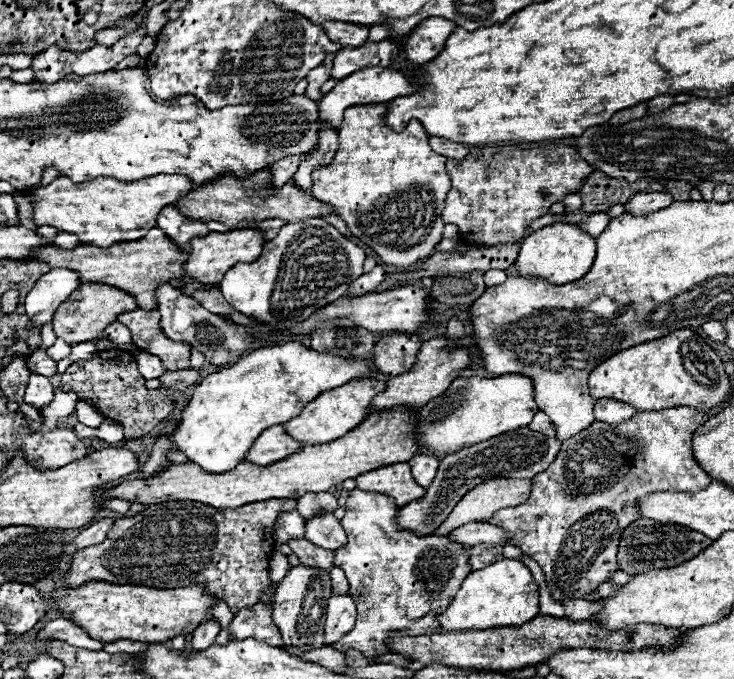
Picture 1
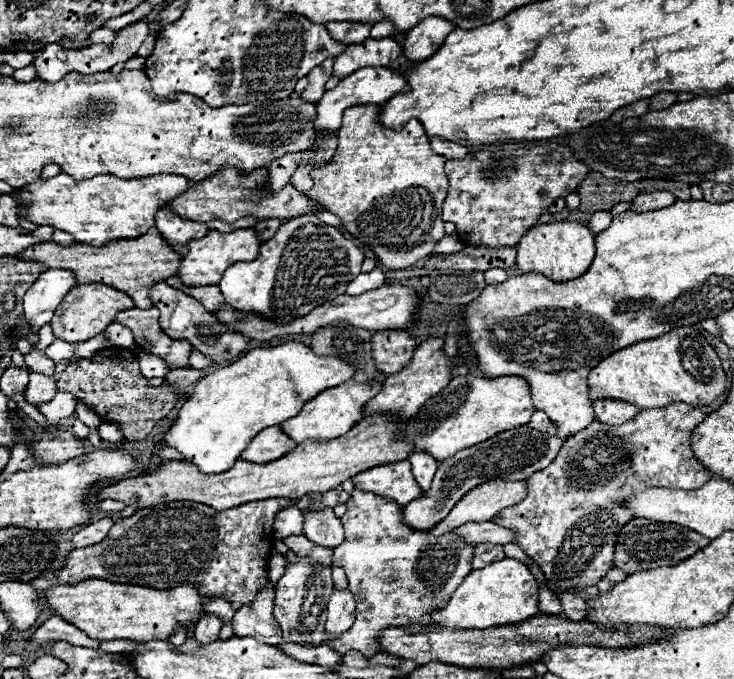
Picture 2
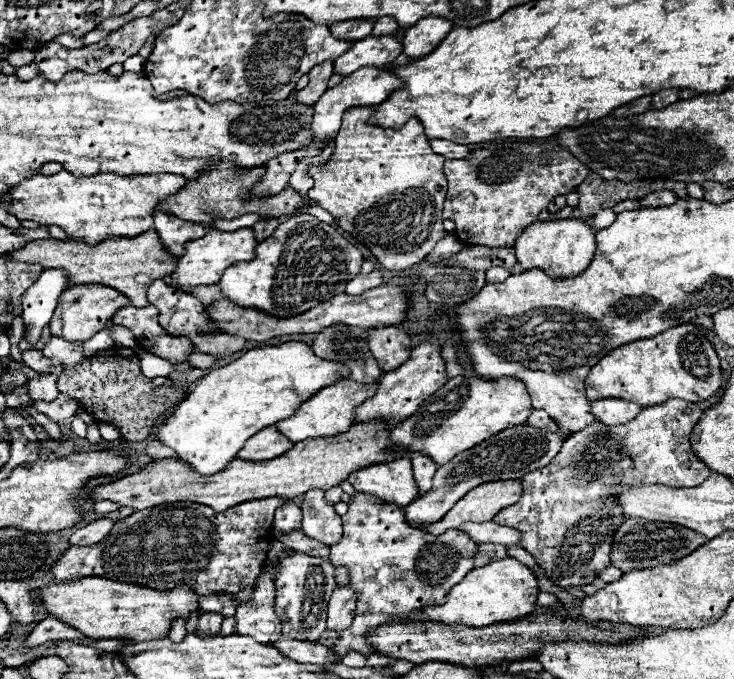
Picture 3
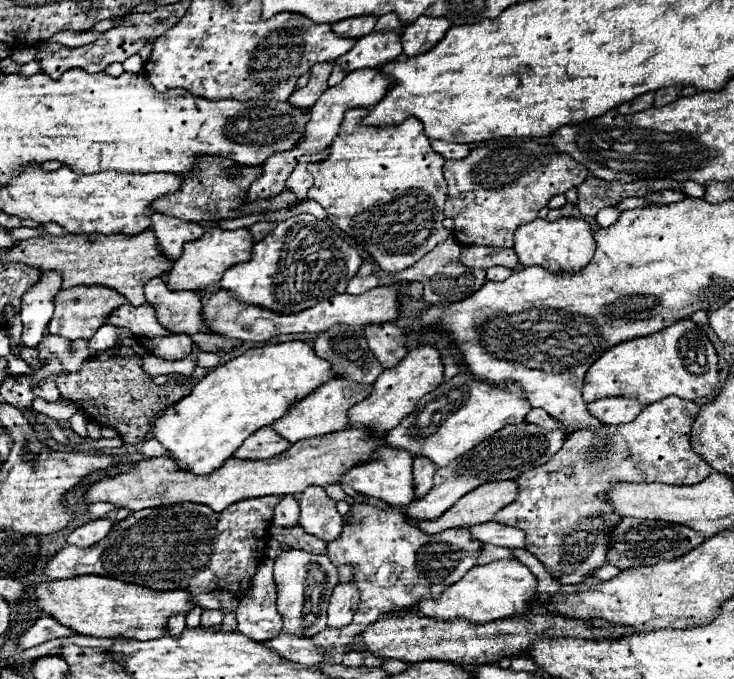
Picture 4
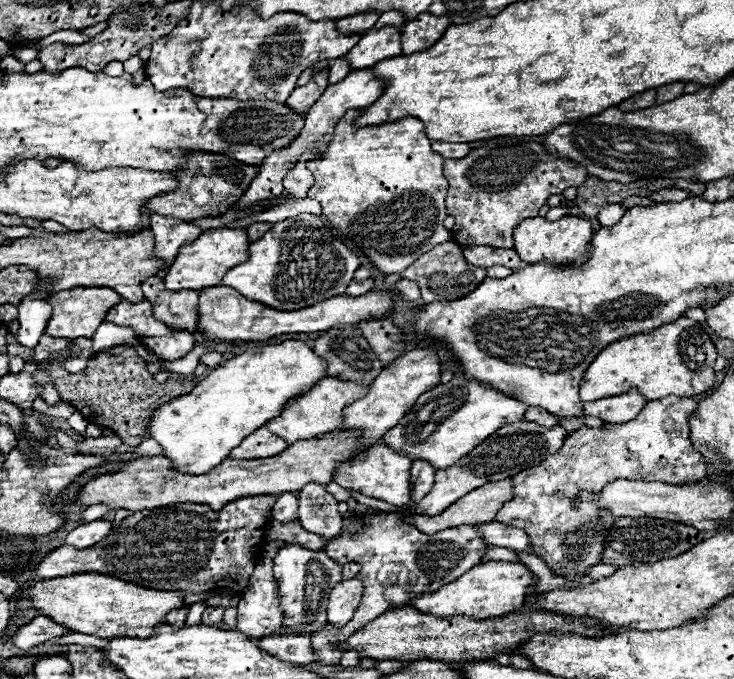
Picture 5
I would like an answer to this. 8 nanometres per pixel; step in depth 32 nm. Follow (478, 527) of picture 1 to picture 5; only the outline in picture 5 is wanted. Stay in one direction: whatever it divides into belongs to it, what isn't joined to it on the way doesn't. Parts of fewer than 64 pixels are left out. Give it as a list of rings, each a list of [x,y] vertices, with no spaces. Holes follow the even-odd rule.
[[[486,522],[480,528],[480,536],[492,546],[508,548],[508,550],[514,550],[514,552],[534,554],[528,534],[520,528],[506,526],[506,524],[500,524],[500,522]]]

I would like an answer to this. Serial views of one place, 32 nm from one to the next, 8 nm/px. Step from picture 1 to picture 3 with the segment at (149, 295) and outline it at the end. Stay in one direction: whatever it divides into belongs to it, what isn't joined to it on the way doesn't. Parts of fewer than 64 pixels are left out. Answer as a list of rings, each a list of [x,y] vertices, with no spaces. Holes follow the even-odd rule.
[[[150,228],[148,232],[134,236],[134,238],[106,238],[98,244],[86,244],[84,240],[68,238],[68,240],[56,240],[56,238],[44,238],[44,240],[32,240],[24,244],[24,248],[18,248],[12,252],[12,256],[6,256],[8,260],[16,262],[28,262],[28,264],[40,264],[44,270],[56,268],[64,270],[68,276],[70,286],[80,286],[80,284],[104,284],[110,286],[132,302],[132,306],[148,306],[146,300],[146,288],[152,280],[170,276],[172,270],[176,268],[176,258],[170,256],[158,236],[156,230]]]

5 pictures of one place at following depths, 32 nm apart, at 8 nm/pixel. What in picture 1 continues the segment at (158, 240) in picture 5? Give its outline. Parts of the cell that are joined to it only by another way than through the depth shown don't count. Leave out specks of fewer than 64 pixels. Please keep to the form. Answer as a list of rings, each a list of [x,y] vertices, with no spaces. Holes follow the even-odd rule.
[[[168,206],[164,208],[160,214],[158,214],[158,220],[156,220],[158,228],[176,244],[176,246],[182,246],[182,244],[188,244],[192,238],[202,238],[206,236],[210,230],[204,222],[198,222],[198,220],[192,220],[192,218],[186,218],[182,216],[174,206]]]

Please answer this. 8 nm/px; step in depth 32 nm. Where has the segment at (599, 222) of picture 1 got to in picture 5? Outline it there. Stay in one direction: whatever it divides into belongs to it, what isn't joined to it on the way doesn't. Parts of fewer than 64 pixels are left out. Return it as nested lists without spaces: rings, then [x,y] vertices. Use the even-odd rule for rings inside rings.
[[[610,204],[608,208],[600,210],[598,222],[600,222],[602,226],[614,226],[614,224],[618,224],[618,222],[622,220],[624,212],[626,212],[626,208],[624,208],[622,204]]]

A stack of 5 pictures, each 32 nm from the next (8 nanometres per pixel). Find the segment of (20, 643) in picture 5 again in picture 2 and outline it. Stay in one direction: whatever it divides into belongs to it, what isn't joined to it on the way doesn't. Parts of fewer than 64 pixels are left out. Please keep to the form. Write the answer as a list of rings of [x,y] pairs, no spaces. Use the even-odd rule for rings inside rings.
[[[52,616],[42,626],[38,626],[30,638],[30,644],[38,646],[38,644],[46,644],[46,642],[56,642],[56,640],[66,640],[70,644],[86,646],[86,648],[98,648],[98,644],[100,644],[58,616]]]

